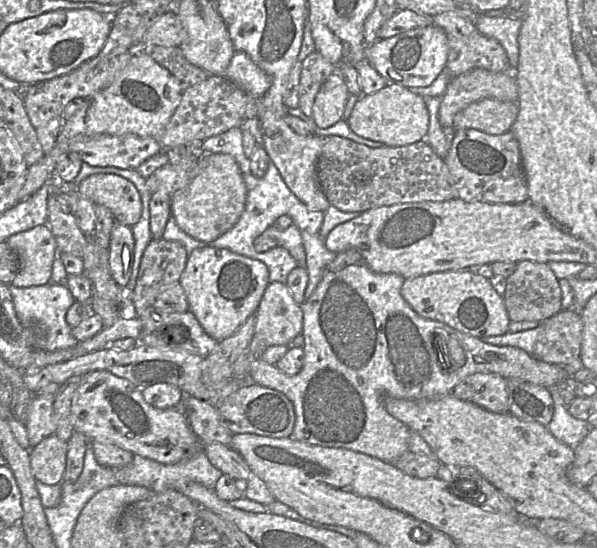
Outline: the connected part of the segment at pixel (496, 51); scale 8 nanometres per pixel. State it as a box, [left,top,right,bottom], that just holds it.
[447,31,516,78]

